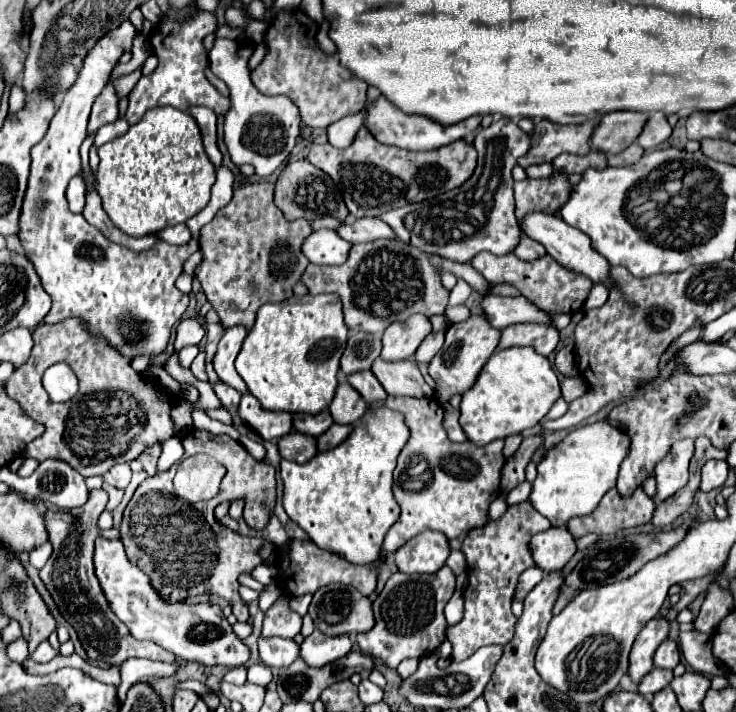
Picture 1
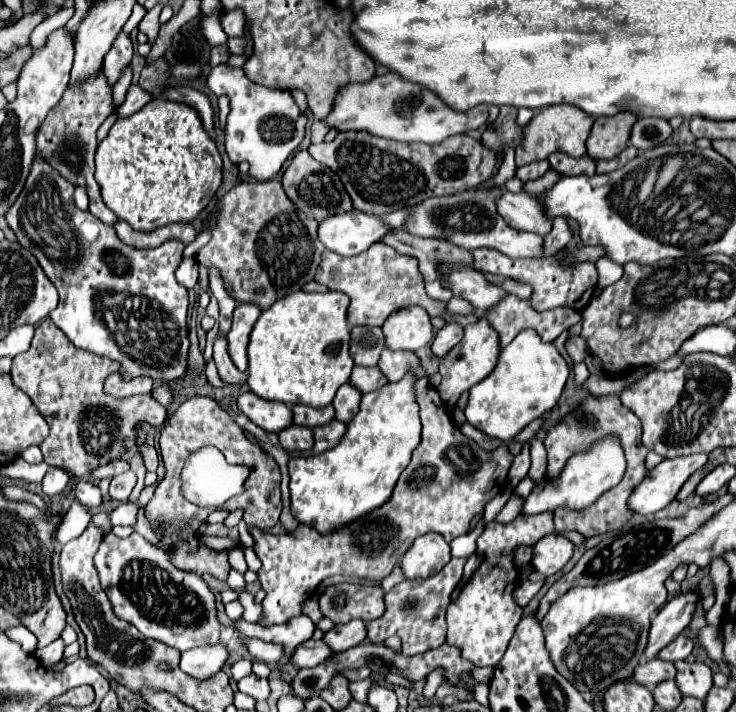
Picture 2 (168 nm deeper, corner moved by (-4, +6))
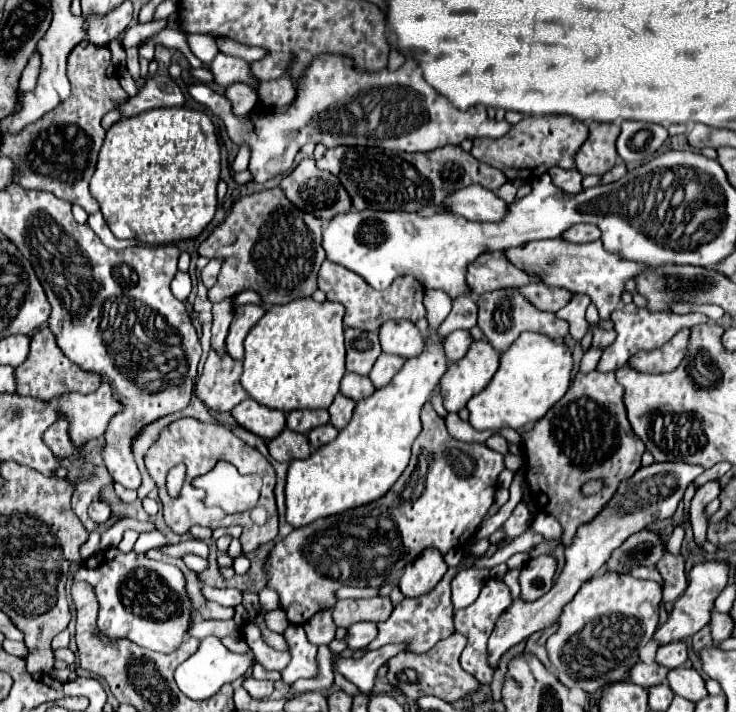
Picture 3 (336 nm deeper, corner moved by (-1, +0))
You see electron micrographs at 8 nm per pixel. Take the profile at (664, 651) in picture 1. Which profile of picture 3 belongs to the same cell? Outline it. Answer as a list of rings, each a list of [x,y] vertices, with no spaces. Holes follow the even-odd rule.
[[[673,641],[667,645],[661,645],[657,649],[657,659],[659,665],[673,669],[673,667],[681,667],[687,661],[687,645],[683,641]]]

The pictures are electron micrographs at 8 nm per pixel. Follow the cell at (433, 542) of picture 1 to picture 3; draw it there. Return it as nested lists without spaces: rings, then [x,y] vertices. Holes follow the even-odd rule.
[[[427,549],[417,561],[413,561],[413,565],[403,571],[399,589],[405,597],[423,595],[441,581],[445,571],[447,563],[443,561],[443,555],[437,553],[437,549]]]

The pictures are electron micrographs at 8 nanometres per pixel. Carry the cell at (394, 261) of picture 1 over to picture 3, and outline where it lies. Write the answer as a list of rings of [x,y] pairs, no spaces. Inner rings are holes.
[[[325,261],[319,271],[319,289],[325,291],[329,301],[337,301],[337,303],[345,305],[347,313],[343,317],[343,323],[347,327],[365,329],[365,331],[379,331],[379,327],[389,319],[393,319],[393,321],[407,319],[407,321],[415,323],[417,319],[425,317],[425,305],[423,305],[425,289],[413,277],[397,277],[397,281],[393,281],[393,285],[389,289],[375,291],[375,289],[369,289],[367,281],[363,281],[363,277],[359,277],[357,273],[345,269],[337,263]]]

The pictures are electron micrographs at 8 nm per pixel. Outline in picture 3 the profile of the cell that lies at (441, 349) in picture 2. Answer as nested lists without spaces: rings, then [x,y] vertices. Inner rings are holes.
[[[453,331],[445,337],[445,355],[449,357],[449,361],[459,361],[471,347],[473,339],[469,335],[469,331]]]

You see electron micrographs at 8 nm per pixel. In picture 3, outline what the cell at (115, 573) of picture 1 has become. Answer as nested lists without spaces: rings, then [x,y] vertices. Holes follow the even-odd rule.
[[[103,549],[87,559],[75,573],[77,581],[93,587],[99,603],[97,627],[109,639],[129,639],[145,649],[171,653],[183,643],[189,627],[191,601],[185,593],[183,573],[169,563],[153,561],[145,553]]]

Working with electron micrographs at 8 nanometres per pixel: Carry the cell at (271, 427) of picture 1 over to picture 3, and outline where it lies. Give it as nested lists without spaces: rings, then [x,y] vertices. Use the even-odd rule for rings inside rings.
[[[247,399],[245,403],[233,407],[231,415],[243,429],[247,429],[263,439],[273,439],[285,429],[283,411],[273,411],[269,407],[263,407],[253,399]]]

